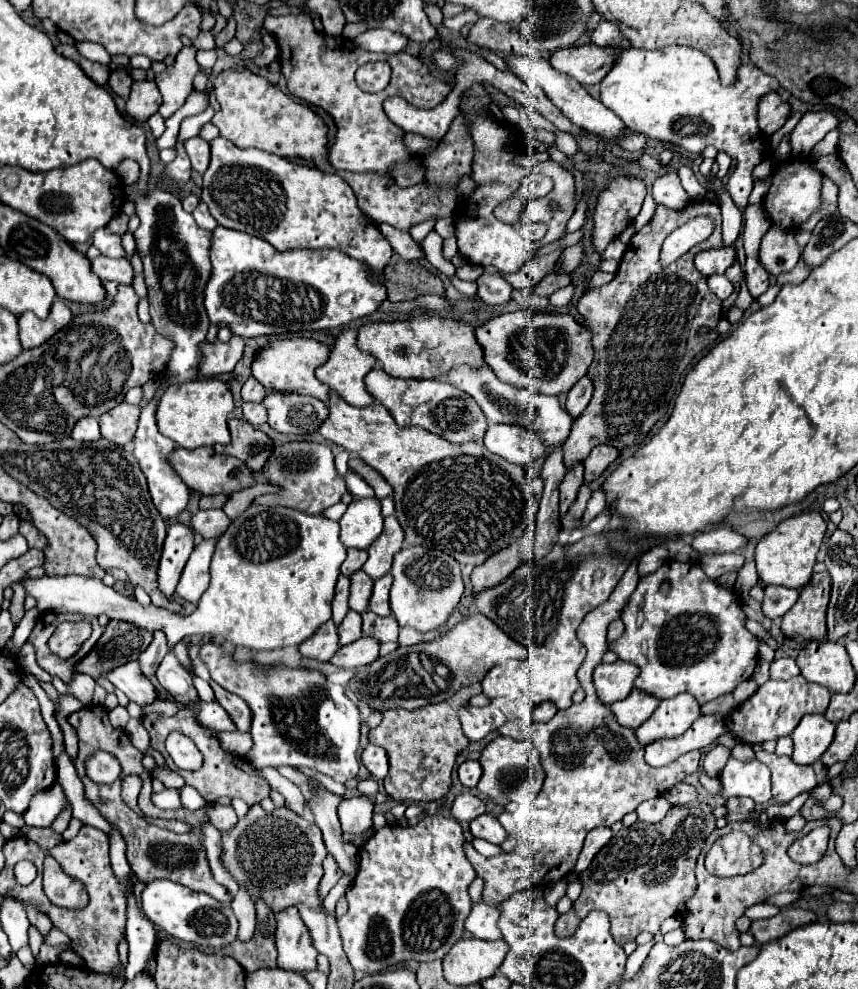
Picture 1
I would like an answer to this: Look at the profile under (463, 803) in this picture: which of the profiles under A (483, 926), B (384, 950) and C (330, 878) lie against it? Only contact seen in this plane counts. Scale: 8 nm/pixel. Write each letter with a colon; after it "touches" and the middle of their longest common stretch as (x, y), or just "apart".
A: apart
B: touches (458, 821)
C: apart

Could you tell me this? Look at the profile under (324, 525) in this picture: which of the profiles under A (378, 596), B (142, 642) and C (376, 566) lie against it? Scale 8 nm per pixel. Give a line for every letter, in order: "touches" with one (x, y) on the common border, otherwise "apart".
A: apart
B: touches (132, 623)
C: apart

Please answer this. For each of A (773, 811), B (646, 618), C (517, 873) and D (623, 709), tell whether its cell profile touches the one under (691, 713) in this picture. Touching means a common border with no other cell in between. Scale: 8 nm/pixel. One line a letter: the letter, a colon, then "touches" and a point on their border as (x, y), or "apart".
A: apart
B: touches (681, 693)
C: touches (637, 739)
D: touches (649, 717)

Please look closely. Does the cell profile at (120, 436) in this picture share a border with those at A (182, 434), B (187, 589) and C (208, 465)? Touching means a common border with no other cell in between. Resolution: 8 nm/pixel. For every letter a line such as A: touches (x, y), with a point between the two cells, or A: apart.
A: apart
B: apart
C: apart

